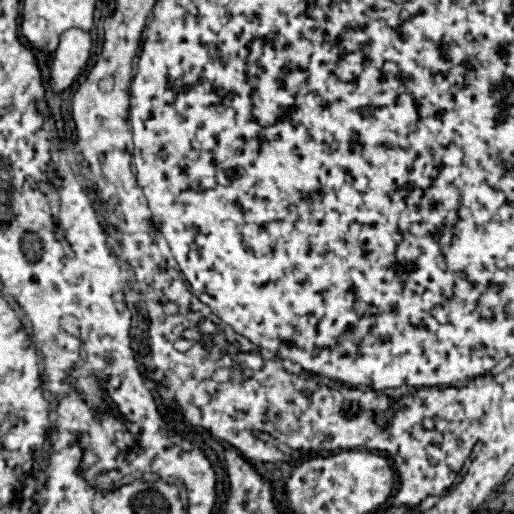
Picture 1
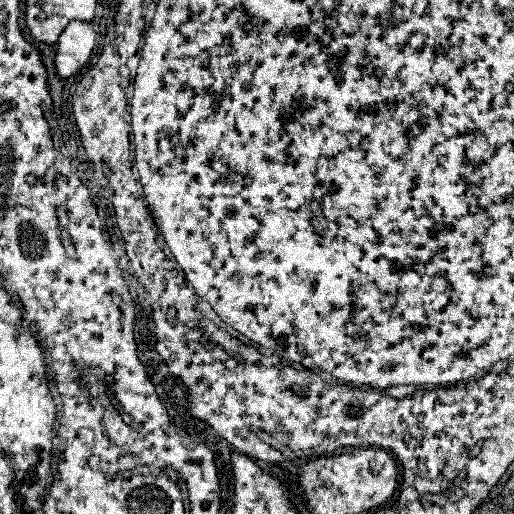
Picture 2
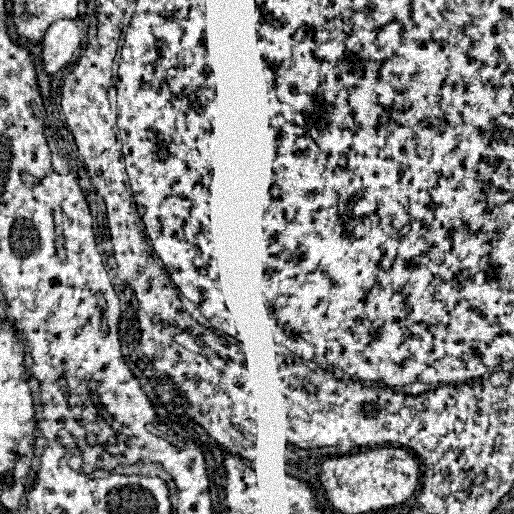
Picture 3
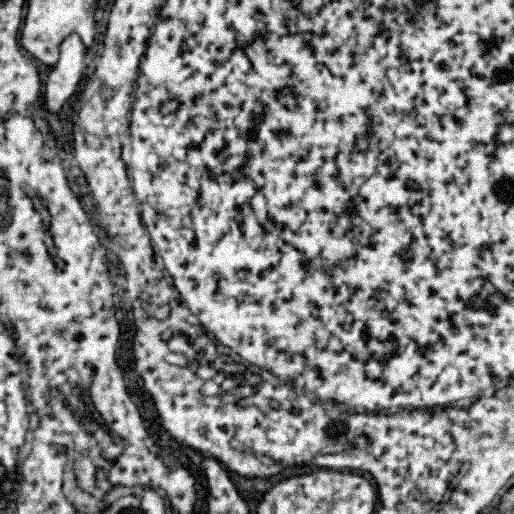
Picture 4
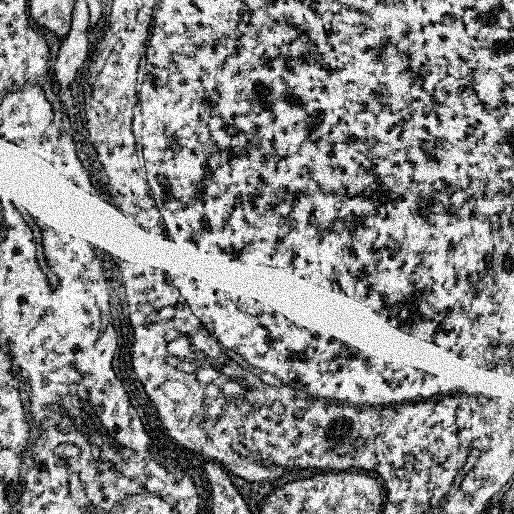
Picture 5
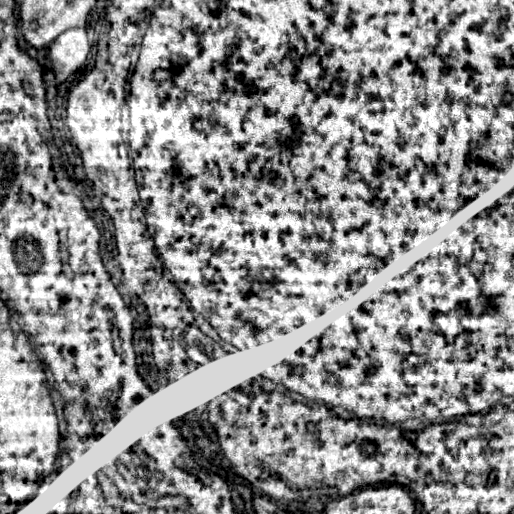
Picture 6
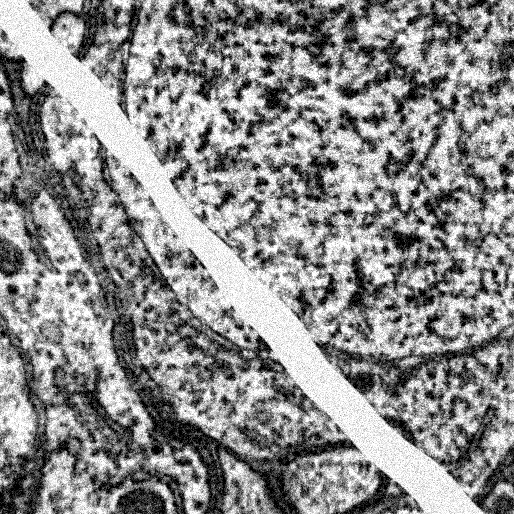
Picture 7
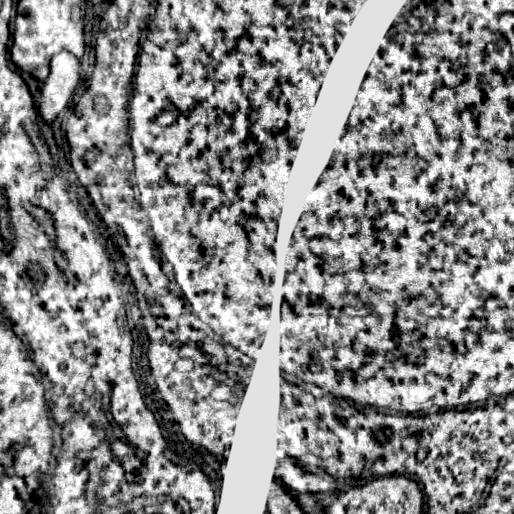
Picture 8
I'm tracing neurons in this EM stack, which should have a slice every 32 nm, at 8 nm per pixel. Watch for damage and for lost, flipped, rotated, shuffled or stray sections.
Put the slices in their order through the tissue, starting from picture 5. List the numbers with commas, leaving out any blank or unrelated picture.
5, 4, 8, 1, 7, 2, 3, 6

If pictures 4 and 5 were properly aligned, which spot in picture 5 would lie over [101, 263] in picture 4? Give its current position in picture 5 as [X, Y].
[98, 272]

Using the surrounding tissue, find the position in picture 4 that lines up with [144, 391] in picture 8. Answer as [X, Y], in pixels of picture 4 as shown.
[129, 379]

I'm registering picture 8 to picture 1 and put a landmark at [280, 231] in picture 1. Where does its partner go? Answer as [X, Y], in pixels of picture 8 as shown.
[292, 252]

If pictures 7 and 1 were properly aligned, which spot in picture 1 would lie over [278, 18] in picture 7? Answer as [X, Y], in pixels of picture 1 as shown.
[297, 33]

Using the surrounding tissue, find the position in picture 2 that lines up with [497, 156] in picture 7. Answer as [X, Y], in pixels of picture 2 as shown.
[500, 188]

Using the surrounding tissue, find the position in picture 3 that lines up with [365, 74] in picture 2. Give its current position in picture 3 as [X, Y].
[384, 72]

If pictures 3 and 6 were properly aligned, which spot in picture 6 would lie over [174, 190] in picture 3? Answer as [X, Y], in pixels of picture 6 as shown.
[190, 213]

